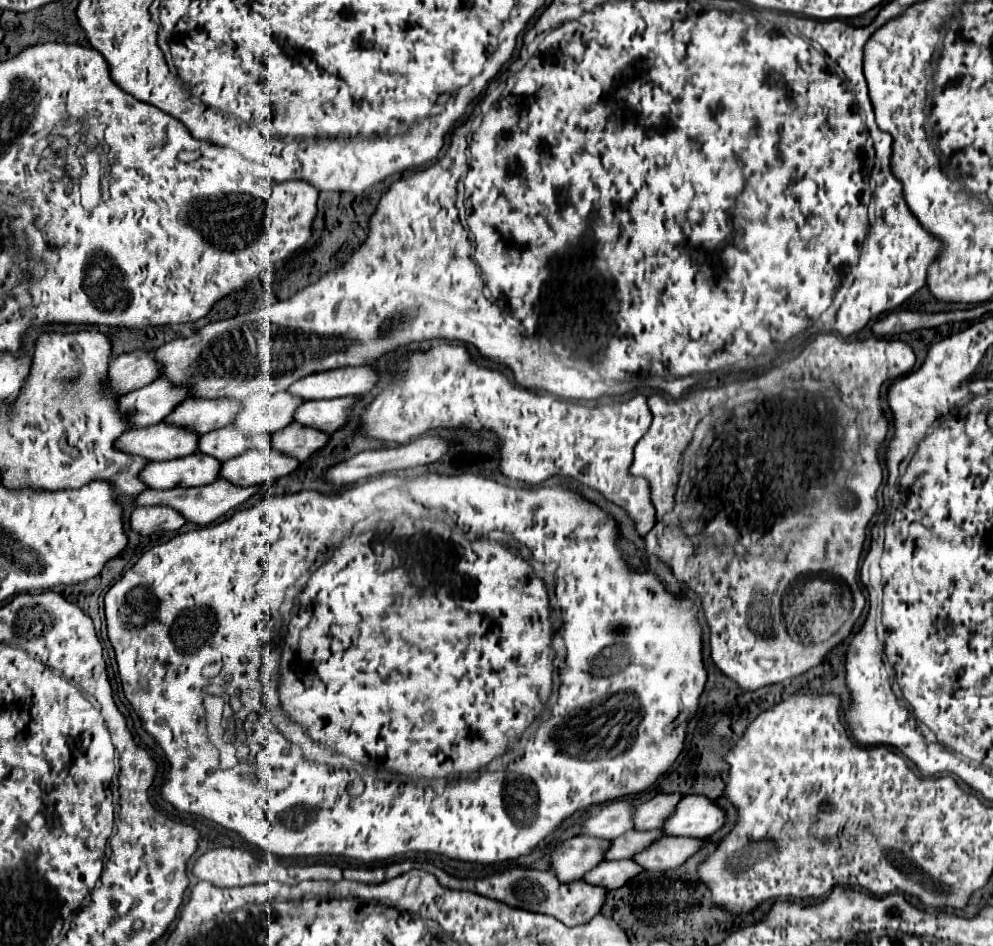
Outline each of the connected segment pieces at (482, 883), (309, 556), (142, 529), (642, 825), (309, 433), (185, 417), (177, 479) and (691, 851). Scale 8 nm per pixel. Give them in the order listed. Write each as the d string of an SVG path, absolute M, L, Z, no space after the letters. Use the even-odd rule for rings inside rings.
M426 864L424 870L434 874L444 888L476 892L480 896L486 896L486 898L492 898L492 900L500 900L500 902L504 902L508 906L514 906L514 908L548 914L548 916L554 916L556 920L564 922L566 926L586 924L596 914L600 914L600 910L602 910L602 906L606 902L606 894L608 894L606 888L594 886L594 884L588 884L588 882L582 882L582 880L564 884L550 870L548 872L540 872L540 870L530 870L530 868L512 868L512 870L506 870L502 874L494 874L494 876L478 880L478 888L476 890L474 890L476 880L460 880L460 878L448 876L446 872L442 872L440 868L436 868L432 864Z
M432 473L432 474L428 474L428 475L424 475L424 476L419 476L419 477L417 477L417 478L415 478L415 479L410 479L410 481L407 481L407 480L406 480L406 479L401 479L401 478L399 478L399 477L390 477L390 478L387 478L387 477L377 477L377 478L374 478L374 479L369 479L369 480L366 480L366 481L365 481L365 482L363 482L363 483L358 483L358 484L355 484L355 485L352 485L352 486L350 486L350 488L345 488L345 490L343 490L343 492L342 492L342 494L322 494L322 492L316 492L316 490L302 490L302 491L299 491L299 492L296 492L296 493L294 493L294 494L289 494L289 495L285 495L285 496L266 496L266 497L265 497L265 498L263 498L263 499L262 499L262 500L261 500L261 502L260 502L260 503L258 503L258 504L256 504L256 506L252 506L252 508L248 508L248 510L240 510L240 512L236 512L236 514L234 514L234 516L232 516L232 518L230 518L230 520L224 520L224 522L220 522L220 524L216 524L216 526L206 526L206 528L198 528L198 530L190 530L190 532L186 532L186 534L178 534L178 536L176 536L176 538L172 538L172 540L170 540L170 542L164 542L164 543L162 543L162 544L158 544L158 545L157 545L157 546L154 546L154 547L153 547L153 548L150 548L150 550L148 550L148 552L146 552L146 554L144 554L144 556L142 556L142 558L140 558L140 560L138 560L138 562L136 562L136 564L134 564L134 566L132 566L132 568L130 568L130 570L126 570L126 572L124 572L124 574L122 574L122 578L120 578L120 580L116 580L116 582L114 582L114 586L112 586L112 588L110 588L110 590L108 590L108 594L106 594L106 598L104 598L104 610L106 610L106 630L108 630L108 640L110 640L110 644L112 644L112 648L114 648L114 654L116 654L116 664L118 664L118 676L120 676L120 682L122 682L122 690L124 690L124 696L126 696L126 700L128 700L128 702L130 702L130 706L132 706L132 708L134 708L134 712L136 712L136 714L138 714L138 718L140 718L140 722L142 722L142 728L144 728L144 730L146 730L146 732L148 732L148 734L150 734L150 736L152 736L152 738L154 738L154 742L156 742L156 744L158 744L158 746L160 746L160 748L162 748L162 750L164 750L164 756L166 756L166 760L168 760L168 762L170 762L170 770L168 770L168 782L164 782L164 786L162 786L162 788L160 788L160 794L162 794L162 798L164 798L164 800L166 800L166 802L168 802L168 804L172 804L172 806L174 806L174 808L176 808L176 810L180 810L180 812L190 812L190 814L198 814L198 816L204 816L204 818L208 818L208 820L212 820L212 822L216 822L216 824L218 824L218 826L222 826L222 828L226 828L226 830L232 830L232 832L236 832L236 834L240 834L240 836L242 836L242 838L244 838L244 840L246 840L246 842L248 842L248 843L250 843L250 844L252 844L252 845L254 845L254 846L257 846L257 847L258 847L258 848L260 848L260 849L262 849L262 850L264 850L264 851L266 851L266 852L269 852L269 853L270 853L270 854L274 854L274 856L276 856L276 857L278 857L278 858L282 858L282 857L283 857L283 858L286 858L286 857L292 857L292 858L298 858L298 857L310 857L310 856L324 856L324 854L336 854L336 856L346 856L346 858L354 858L354 860L362 860L362 862L376 862L376 860L386 860L386 858L392 858L392 856L398 856L398 854L406 854L406 852L436 852L436 854L442 854L442 856L446 856L446 858L452 858L452 860L460 860L460 862L478 862L478 864L496 864L496 862L506 862L506 860L516 860L516 858L520 858L520 856L526 856L526 854L530 854L530 852L532 852L532 850L534 850L534 848L536 848L536 846L538 846L538 844L540 844L540 842L542 842L542 840L544 840L544 838L546 838L546 836L550 836L550 834L554 834L554 832L556 832L556 830L558 830L558 828L560 828L560 824L562 824L562 822L564 822L564 820L566 820L566 818L570 818L570 816L572 816L572 814L574 814L574 812L576 812L576 810L582 810L582 808L588 808L588 806L592 806L592 804L602 804L602 802L610 802L610 800L616 800L616 798L622 798L622 796L630 796L630 794L638 794L638 792L644 792L644 790L646 790L646 788L650 788L650 786L652 786L652 784L654 784L654 782L656 782L656 780L658 780L658 776L662 776L662 774L664 774L664 772L668 772L668 770L670 770L670 766L672 766L672 764L674 764L674 760L676 760L676 758L678 758L678 754L680 754L680 752L682 752L682 748L684 748L684 740L686 740L686 728L688 728L688 722L690 722L690 720L692 720L692 716L694 716L694 714L696 714L696 710L698 710L698 702L700 702L700 696L702 696L702 692L704 692L704 686L706 686L706 668L704 668L704 662L702 662L702 626L700 626L700 622L698 622L698 616L696 616L696 614L698 614L698 608L696 608L696 604L694 604L694 602L692 602L692 600L686 600L686 598L682 598L682 596L676 596L676 594L670 594L670 592L668 592L668 590L666 590L666 588L664 588L664 584L662 584L662 582L660 582L660 580L658 580L658 576L656 576L656 574L654 574L654 572L650 572L650 570L646 570L646 572L638 572L638 570L634 570L634 568L632 568L632 566L628 566L628 564L626 564L626 560L624 560L624 554L622 554L622 550L620 550L620 546L618 546L618 538L620 538L620 528L618 528L618 522L616 522L616 520L614 520L614 518L612 518L612 516L610 516L610 514L608 514L608 512L604 512L604 510L602 510L602 508L600 508L600 506L598 506L598 504L594 504L594 502L590 502L590 500L588 500L588 498L584 498L584 496L578 496L578 494L574 494L574 492L572 492L572 490L568 490L568 488L560 488L560 486L558 486L558 488L546 488L546 486L538 486L538 488L508 488L508 486L505 486L505 485L501 485L501 484L499 484L499 483L498 483L498 482L496 482L496 481L495 481L495 480L493 480L493 479L490 479L490 478L487 478L487 477L483 477L483 476L480 476L480 475L475 475L475 474L471 474L471 473L465 473L465 474L462 474L462 475L458 475L458 476L444 476L444 475L439 475L439 474L436 474L436 473ZM401 509L403 509L403 511L404 511L404 513L405 513L405 512L406 512L406 511L407 511L407 513L408 513L408 512L409 512L409 514L421 514L421 517L420 517L420 518L427 518L427 520L429 520L429 517L430 517L430 516L431 516L431 517L435 517L435 518L438 518L438 519L440 519L440 520L443 520L443 521L445 521L445 522L436 522L436 524L430 524L430 526L426 526L426 530L424 530L424 528L418 528L418 522L416 522L416 520L414 520L414 518L410 518L410 516L408 516L408 514L402 514L402 516L394 516L394 522L396 522L396 524L398 524L398 526L396 526L396 528L394 528L394 524L392 524L392 528L390 528L390 524L386 524L386 522L382 522L382 520L384 520L384 519L389 519L389 513L390 513L390 512L391 512L391 513L392 513L392 514L393 514L393 512L394 512L394 513L395 513L395 512L396 512L396 510L397 510L397 511L398 511L398 510L400 510L400 511L402 511L402 510L401 510ZM373 520L378 520L378 530L376 530L376 532L374 532L374 530L366 530L366 532L362 532L362 534L358 534L358 536L352 536L352 534L355 534L355 533L356 533L356 534L357 534L357 532L356 532L356 531L357 531L357 529L369 529L369 528L371 528L371 523L370 523L370 521L373 521ZM446 522L453 522L453 523L455 523L455 524L456 524L456 525L457 525L457 526L462 526L462 529L463 529L463 531L465 531L465 532L474 532L474 534L478 534L478 536L486 536L486 534L488 534L488 532L492 532L492 530L504 530L504 532L512 532L512 536L514 536L514 538L512 538L512 540L510 540L510 546L506 546L506 544L502 544L502 542L496 542L496 540L490 540L490 538L472 538L472 540L470 540L470 536L468 536L468 534L462 534L462 532L460 532L460 534L456 534L456 532L454 532L454 530L452 530L452 528L450 528L450 526L448 526L448 524L446 524ZM326 536L340 536L340 538L338 538L338 540L336 540L336 542L332 542L332 544L328 544L328 542L326 542ZM512 546L526 546L526 548L530 548L530 550L534 550L534 552L536 552L536 560L538 560L538 562L556 562L556 564L558 564L558 570L556 570L556 574L554 574L554 580L556 580L556 588L554 588L554 590L556 590L556 604L558 604L558 608L560 608L560 610L562 610L562 616L564 616L564 628L561 628L561 629L560 629L560 630L558 630L558 631L556 631L556 633L558 633L558 634L561 634L561 635L562 635L562 636L564 636L564 642L566 642L566 648L568 648L568 654L566 654L566 660L568 660L568 666L560 666L560 688L558 688L558 700L556 700L556 704L554 704L554 706L552 706L552 710L550 710L550 714L548 714L548 718L544 718L544 722L540 722L540 726L538 726L538 730L536 730L536 736L534 736L534 738L530 738L530 740L528 740L528 744L526 744L526 752L524 752L524 756L516 756L516 758L514 758L514 764L512 764L512 766L508 766L508 770L506 770L506 772L488 772L488 774L480 774L480 778L472 778L472 782L456 782L456 786L448 786L448 784L446 784L446 788L444 788L444 792L442 792L442 796L440 796L440 794L436 794L436 792L434 792L434 790L432 790L432 788L430 788L430 786L425 786L425 785L423 785L423 786L419 786L419 784L418 784L418 783L417 783L417 782L416 782L416 781L415 781L415 782L414 782L414 780L420 780L420 778L422 778L422 780L432 780L432 778L444 778L444 780L456 780L456 778L460 778L460 776L470 776L470 774L478 774L478 772L480 772L480 770L482 770L482 768L484 768L484 766L488 766L488 764L490 764L490 762L492 762L492 760L494 760L494 758L500 758L500 756L502 756L502 754L504 754L504 752L506 752L506 750L512 750L512 748L514 748L514 746L516 746L516 744L518 744L518 740L520 740L520 738L522 738L522 730L526 730L526 728L528 728L528 726L530 726L530 724L532 724L532 722L536 722L536 720L538 720L538 718L540 718L540 716L542 716L542 714L544 714L544 710L546 710L546 702L548 702L548 700L550 700L550 696L552 696L552 686L554 686L554 680L552 680L552 676L554 676L554 671L555 671L555 668L554 668L554 666L553 666L553 660L554 660L554 658L555 658L555 651L554 651L554 650L553 650L553 648L552 648L552 641L553 641L553 638L554 638L554 636L555 636L555 630L554 630L554 628L553 628L553 626L552 626L552 622L550 622L550 608L548 608L548 588L546 588L546 584L544 584L544 580L542 580L542 578L536 578L536 576L534 576L534 572L532 572L532 568L530 568L530 566L528 566L528 562L526 562L526 564L524 564L524 556L522 556L522 552L520 552L520 550L518 550L518 548L512 548ZM298 584L300 584L300 586L302 586L302 584L304 584L304 590L300 590L300 594L298 594L298 596L296 596L296 608L292 608L292 622L290 622L290 632L288 632L288 636L286 636L286 638L284 638L284 640L282 640L282 644L280 644L280 638L272 638L272 626L276 626L276 618L282 618L282 616L280 616L280 612L278 612L278 608L280 608L280 604L282 604L282 602L284 602L284 596L286 596L286 592L288 592L288 590L292 590L292 594L296 594L296 592L298 592ZM272 642L276 642L276 644L280 644L280 648L282 648L282 658L281 658L281 650L280 650L280 649L276 649L276 650L273 650L273 649L271 649L271 650L269 650L269 651L265 651L265 650L263 650L263 651L262 651L262 653L261 653L261 655L262 655L262 656L260 656L260 650L262 650L262 648L264 648L264 646L266 646L266 644L272 644ZM228 662L232 662L232 692L246 692L246 690L242 690L242 688L244 688L244 686L248 686L248 684L246 684L246 680L248 680L248 682L250 682L250 680L254 680L254 678L256 678L256 676L258 676L258 668L260 668L260 664L262 664L262 668L270 668L270 673L269 673L269 675L270 675L270 683L269 683L269 684L268 684L268 685L266 685L266 686L264 686L264 687L263 687L263 688L262 688L262 696L261 696L261 701L262 701L262 704L263 704L263 705L264 705L264 706L265 706L265 707L266 707L266 709L268 709L268 710L269 710L269 711L270 711L270 712L269 712L269 711L268 711L268 714L270 714L270 713L271 713L271 714L272 714L272 722L273 722L273 723L274 723L274 725L275 725L275 726L276 726L276 727L277 727L277 728L278 728L278 730L279 730L279 731L280 731L280 732L281 732L281 733L282 733L282 734L284 734L284 735L285 735L285 736L286 736L286 738L287 738L287 739L288 739L288 740L289 740L289 741L290 741L290 742L291 742L291 743L292 743L292 744L293 744L293 745L295 745L295 744L296 744L296 745L298 745L298 746L300 746L300 747L301 747L301 748L302 748L302 750L303 750L303 755L304 755L304 758L305 758L305 759L307 759L307 760L304 760L304 758L302 758L302 754L300 754L300 750L298 750L298 748L292 748L292 746L290 746L290 744L288 744L288 742L286 742L286 740L282 740L282 742L280 742L280 756L276 756L276 760L272 760L272 762L262 762L262 770L250 770L250 772L254 772L254 774L256 774L256 776L258 776L258 782L256 782L256 784L244 784L244 782L242 782L242 780L240 780L240 772L242 772L242 768L244 768L244 766L236 766L236 768L228 768L228 770L220 770L220 766L218 766L218 758L216 758L216 750L214 750L214 746L212 746L212 744L210 744L210 742L208 742L208 736L206 736L206 720L204 720L204 696L206 696L206 694L204 694L204 692L202 692L202 688L206 688L206 686L228 686L228 672L230 672L230 668L228 668ZM350 758L352 758L352 760L354 760L354 762L358 762L358 764L362 764L362 766L366 766L366 768L378 768L378 766L380 766L380 768L382 768L382 770L384 770L384 772L388 772L388 774L396 774L396 776L398 776L398 777L395 777L395 778L393 778L393 779L391 779L391 780L388 780L388 777L387 777L387 776L386 776L386 775L384 775L384 774L383 774L383 772L382 772L382 771L381 771L381 769L380 769L380 768L378 768L378 769L373 769L373 770L371 770L371 769L368 769L368 770L362 770L362 771L360 771L360 772L344 772L344 770L332 770L332 768L328 768L328 766L322 766L322 764L328 764L328 765L330 765L330 766L331 766L331 767L333 767L333 768L334 768L334 769L345 769L345 770L351 770L351 760L350 760ZM356 778L361 778L361 779L362 779L362 780L364 780L364 784L366 784L366 788L364 788L364 792L362 792L362 794L360 794L360 796L352 796L352 794L348 794L348 784L350 784L350 782L352 782L352 781L353 781L353 780L354 780L354 779L356 779Z
M164 504L138 506L130 518L130 526L138 534L152 534L156 530L180 530L184 524L184 516Z
M658 794L652 800L634 806L634 828L636 830L658 830L664 822L674 814L676 802L680 802L684 794Z
M290 424L284 430L272 434L272 442L276 450L304 462L312 454L322 450L330 442L330 436L328 432L322 432L318 428L310 428L304 424Z
M194 398L192 402L186 402L184 406L176 408L172 412L172 418L166 418L166 422L176 422L178 426L190 426L196 428L198 434L206 434L224 426L230 426L236 414L240 412L240 402L232 398Z
M192 454L166 462L150 462L142 470L142 480L156 490L206 486L220 478L220 466L222 462L208 454Z
M664 836L650 844L644 852L636 854L634 860L646 870L674 870L686 864L704 846L704 840L682 838L682 836Z

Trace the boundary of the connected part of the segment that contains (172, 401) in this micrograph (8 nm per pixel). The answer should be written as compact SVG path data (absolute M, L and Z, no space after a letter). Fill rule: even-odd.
M162 376L150 386L132 390L122 396L120 408L130 416L130 422L134 422L138 428L144 428L162 422L176 406L190 398L192 392L188 386L172 384L168 378Z

